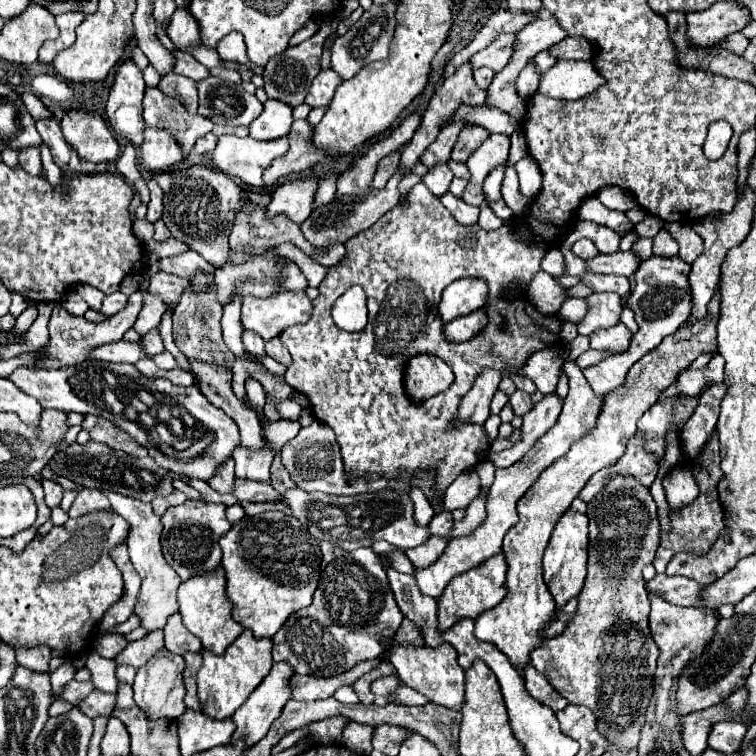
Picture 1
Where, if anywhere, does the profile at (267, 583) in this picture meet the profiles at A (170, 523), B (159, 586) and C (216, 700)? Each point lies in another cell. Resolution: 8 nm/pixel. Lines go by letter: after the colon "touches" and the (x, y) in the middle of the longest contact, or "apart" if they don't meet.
A: touches (220, 547)
B: apart
C: touches (255, 636)

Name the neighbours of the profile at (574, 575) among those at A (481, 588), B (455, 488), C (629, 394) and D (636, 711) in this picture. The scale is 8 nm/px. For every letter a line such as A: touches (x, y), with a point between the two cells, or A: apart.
A: apart
B: apart
C: touches (542, 562)
D: touches (587, 554)

